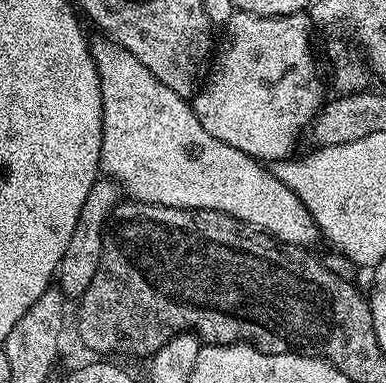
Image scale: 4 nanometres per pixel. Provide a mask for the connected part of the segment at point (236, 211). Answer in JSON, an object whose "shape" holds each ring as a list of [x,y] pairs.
{"shape":[[[108,39],[100,40],[101,41],[94,40],[91,48],[93,51],[93,62],[95,63],[97,74],[101,80],[101,94],[103,95],[103,143],[101,144],[101,164],[99,169],[106,178],[116,181],[118,186],[120,186],[132,200],[141,201],[144,205],[162,205],[163,207],[175,207],[176,209],[210,209],[211,211],[219,211],[220,213],[231,215],[236,221],[242,221],[244,225],[252,225],[253,228],[259,229],[262,233],[267,233],[278,242],[287,245],[313,247],[313,244],[319,241],[317,225],[311,219],[307,207],[303,207],[299,195],[295,195],[295,191],[291,191],[291,187],[287,187],[287,183],[283,183],[278,179],[273,173],[272,168],[266,167],[262,162],[258,161],[256,157],[247,155],[242,149],[236,149],[227,143],[223,143],[223,139],[215,139],[215,135],[211,135],[207,131],[207,127],[203,127],[203,123],[199,123],[199,119],[195,115],[192,104],[190,104],[186,98],[175,95],[175,91],[171,91],[171,87],[167,87],[167,83],[159,83],[159,79],[155,79],[155,75],[151,75],[151,71],[147,71],[147,67],[143,67],[143,63],[139,63],[139,59],[135,59],[135,55],[131,55],[131,51],[119,47],[114,41]]]}

